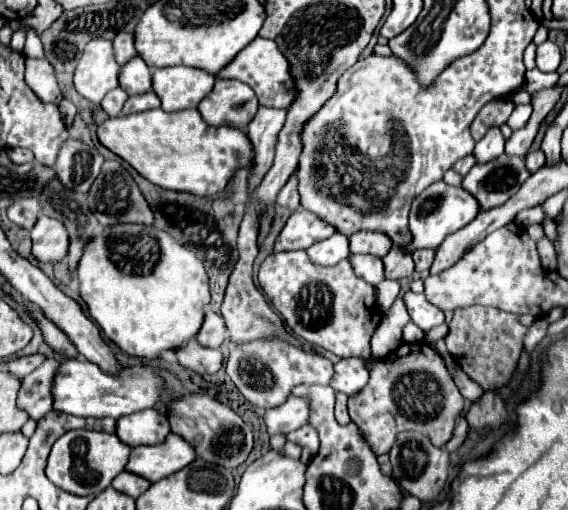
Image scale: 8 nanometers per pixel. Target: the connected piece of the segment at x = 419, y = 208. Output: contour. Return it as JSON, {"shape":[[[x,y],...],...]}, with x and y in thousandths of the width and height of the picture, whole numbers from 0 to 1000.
{"shape":[[[780,351],[759,359],[748,371],[748,378],[738,378],[727,394],[727,406],[724,406],[724,418],[720,418],[720,449],[727,457],[727,476],[713,480],[713,488],[720,488],[720,492],[724,488],[741,488],[741,484],[769,488],[790,457],[798,457],[798,453],[819,445],[822,437],[829,437],[840,425],[843,414],[847,414],[847,402],[815,367],[787,363]]]}

